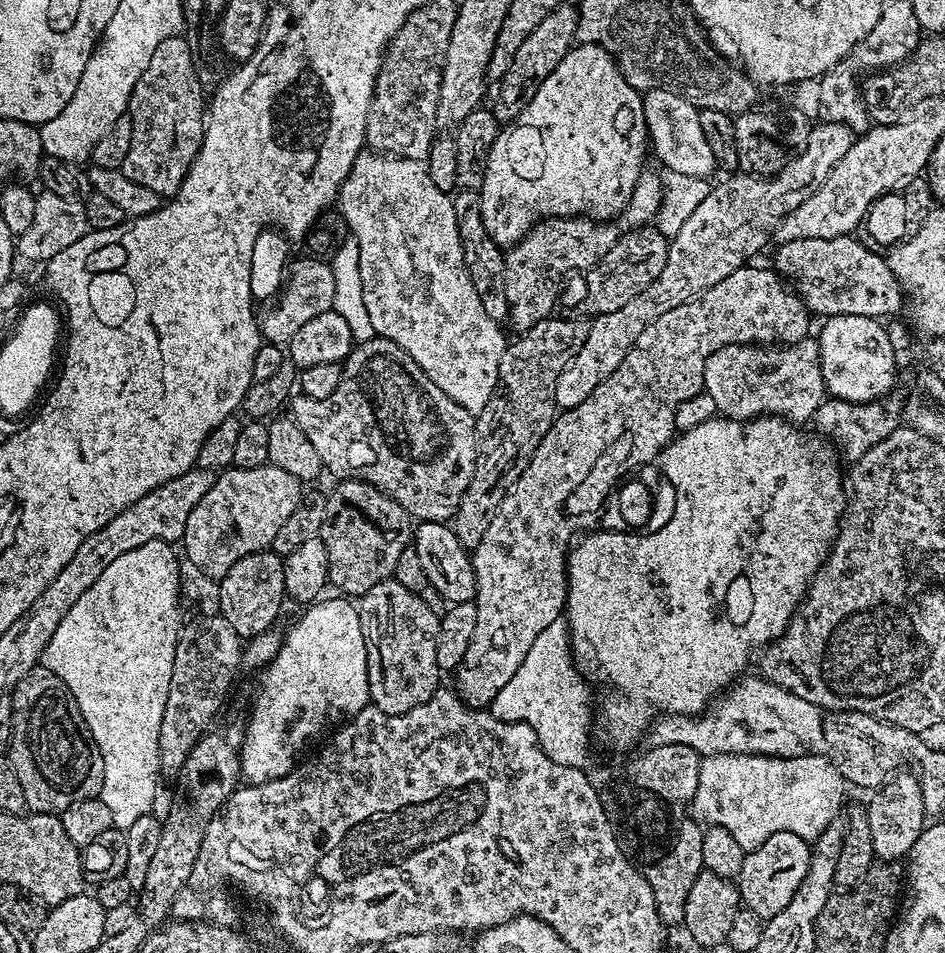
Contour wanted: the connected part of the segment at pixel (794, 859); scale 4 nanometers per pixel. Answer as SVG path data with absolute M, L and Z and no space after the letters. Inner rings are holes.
M776 832L757 849L749 851L738 879L740 898L743 907L749 908L761 918L776 916L796 896L798 886L802 886L802 878L806 878L806 870L810 866L812 850L809 841L798 834Z

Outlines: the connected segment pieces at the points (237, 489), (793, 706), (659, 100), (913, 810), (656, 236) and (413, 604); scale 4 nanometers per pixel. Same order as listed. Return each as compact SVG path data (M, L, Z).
M264 463L254 469L229 467L215 477L209 492L201 498L185 524L183 539L197 536L202 543L192 556L196 568L204 567L208 576L223 578L246 554L267 549L274 534L294 514L302 502L302 481L273 464Z
M759 674L745 675L743 679L727 689L709 707L698 716L676 715L676 743L692 746L700 757L714 754L754 754L755 756L784 756L792 759L795 756L818 755L828 751L824 733L825 713L816 704L798 698L790 690L765 680Z
M665 88L650 89L643 93L644 97L644 121L648 127L650 148L656 156L665 164L664 168L669 172L678 174L711 177L712 171L717 171L718 165L710 143L702 132L699 122L700 109L692 112L695 105L681 93L668 91Z
M908 770L893 775L885 784L881 784L873 795L877 796L873 798L872 805L866 808L873 854L880 862L903 861L914 846L914 842L918 842L918 834L922 834L926 827L923 786L912 772L910 774L906 771Z
M641 226L625 231L620 241L608 251L606 258L587 269L588 285L580 300L579 315L584 318L605 316L626 306L630 298L642 294L642 290L646 290L646 286L650 286L650 282L662 274L667 264L669 241L669 237L662 235L655 226Z
M397 587L388 596L392 617L380 640L380 656L373 655L368 665L371 703L386 714L397 716L414 710L436 693L442 673L436 657L436 639L440 633L440 616L422 598Z

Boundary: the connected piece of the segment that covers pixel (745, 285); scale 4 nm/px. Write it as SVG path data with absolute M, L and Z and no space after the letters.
M745 264L734 270L732 274L723 278L724 281L724 316L726 316L726 326L729 330L728 342L733 344L768 344L764 342L774 342L776 340L786 344L800 341L810 328L811 313L808 311L802 297L798 292L787 284L775 269L771 267L762 268Z

